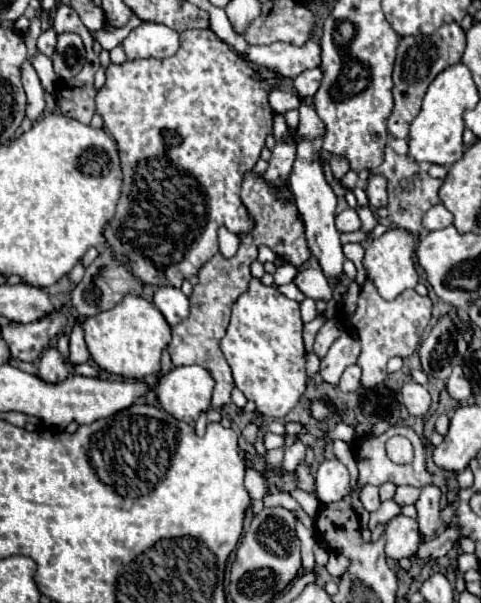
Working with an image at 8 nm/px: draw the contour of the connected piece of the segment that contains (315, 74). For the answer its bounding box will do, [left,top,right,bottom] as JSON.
[293,68,323,98]

